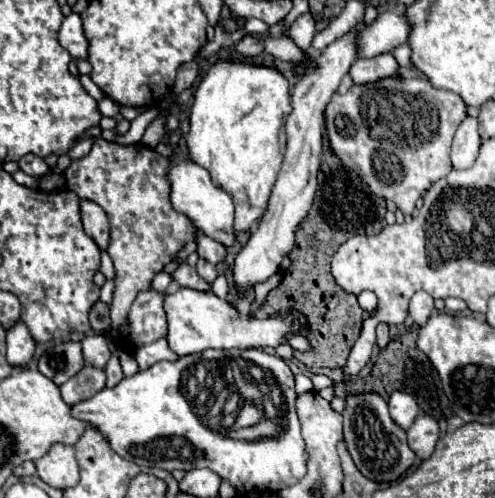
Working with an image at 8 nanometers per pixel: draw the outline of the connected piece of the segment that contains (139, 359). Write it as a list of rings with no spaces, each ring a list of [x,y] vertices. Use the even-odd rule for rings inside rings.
[[[158,339],[154,343],[148,343],[148,345],[142,345],[134,351],[134,357],[136,357],[136,363],[140,369],[148,369],[150,365],[158,363],[158,361],[176,361],[178,355],[168,347],[166,339]]]

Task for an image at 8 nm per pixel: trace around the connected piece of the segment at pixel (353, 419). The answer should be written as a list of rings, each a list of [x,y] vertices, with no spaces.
[[[358,393],[346,397],[344,419],[344,441],[356,463],[356,467],[372,481],[396,481],[408,467],[418,459],[406,443],[406,431],[392,421],[388,403],[378,393]]]

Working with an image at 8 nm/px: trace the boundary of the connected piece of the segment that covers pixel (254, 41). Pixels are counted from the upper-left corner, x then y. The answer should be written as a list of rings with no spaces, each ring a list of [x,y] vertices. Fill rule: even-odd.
[[[246,35],[246,37],[242,37],[242,41],[236,43],[236,49],[238,49],[238,53],[242,53],[246,57],[254,57],[254,55],[260,55],[264,51],[264,43],[260,37]]]

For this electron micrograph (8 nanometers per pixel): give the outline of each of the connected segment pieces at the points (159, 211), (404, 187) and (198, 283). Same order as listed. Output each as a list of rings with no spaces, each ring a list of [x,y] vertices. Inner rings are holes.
[[[96,139],[90,153],[82,159],[74,159],[64,171],[66,189],[74,191],[80,199],[98,203],[110,219],[110,247],[108,255],[114,261],[116,269],[116,289],[114,301],[110,305],[112,329],[104,333],[104,339],[110,345],[112,357],[106,365],[106,385],[114,387],[122,377],[122,367],[118,361],[118,329],[128,317],[128,309],[136,295],[144,289],[150,289],[152,279],[160,273],[184,245],[196,237],[196,225],[178,213],[170,203],[170,185],[168,185],[168,159],[160,157],[154,149],[138,145],[120,145],[106,139]]]
[[[386,77],[366,85],[352,85],[344,95],[334,93],[326,105],[326,131],[336,157],[340,157],[348,169],[356,171],[372,193],[386,201],[394,201],[404,215],[410,215],[420,195],[452,171],[450,145],[466,115],[466,103],[460,95],[432,87],[424,77]]]
[[[182,263],[180,269],[176,269],[172,275],[180,287],[188,287],[188,289],[196,289],[196,291],[210,291],[212,289],[212,285],[208,285],[204,279],[200,279],[196,269],[190,267],[188,263]]]

